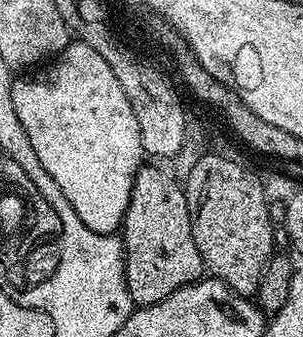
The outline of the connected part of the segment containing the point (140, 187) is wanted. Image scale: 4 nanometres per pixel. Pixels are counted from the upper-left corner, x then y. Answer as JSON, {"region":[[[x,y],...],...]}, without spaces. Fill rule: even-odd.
{"region":[[[140,167],[135,175],[129,206],[123,215],[121,239],[125,282],[129,286],[132,305],[161,302],[173,290],[194,284],[204,275],[205,265],[193,242],[191,219],[184,185],[166,172],[166,167]]]}

